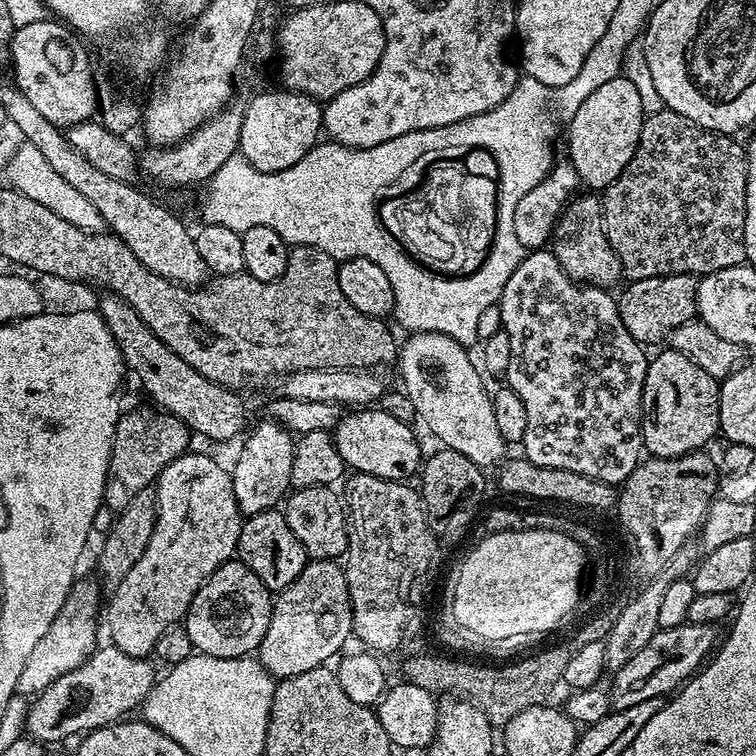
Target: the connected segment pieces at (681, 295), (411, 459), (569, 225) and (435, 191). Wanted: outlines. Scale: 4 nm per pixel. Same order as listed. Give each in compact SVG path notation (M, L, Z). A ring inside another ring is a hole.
M686 274L659 276L658 278L642 278L633 280L624 293L619 293L620 317L622 326L630 330L630 334L641 346L656 344L663 341L678 326L697 319L696 286L697 277Z
M364 406L349 412L352 413L341 415L337 422L334 439L338 454L342 454L345 465L352 472L365 472L383 480L404 482L421 471L420 440L412 433L412 424L399 421L380 406Z
M581 194L573 195L572 199L568 201L564 206L564 211L561 212L559 220L556 221L556 229L552 231L552 238L550 241L550 250L553 254L558 258L558 262L560 263L560 269L565 272L568 277L572 280L578 280L585 284L594 284L597 286L612 286L608 284L612 284L616 279L621 279L622 273L620 270L620 263L618 262L618 258L614 254L614 250L610 246L610 242L604 237L604 227L602 226L602 200L599 195L596 194L588 194L592 196L580 196Z
M452 150L434 152L428 156L428 164L420 164L420 174L426 176L426 186L416 198L405 197L404 201L393 200L382 207L384 222L388 229L395 232L399 237L405 237L406 242L414 254L420 260L428 260L428 272L438 274L448 280L464 280L464 276L474 274L474 270L480 266L480 262L490 254L492 250L492 230L494 230L494 208L502 208L502 190L500 180L482 180L476 176L470 176L458 160L452 160Z

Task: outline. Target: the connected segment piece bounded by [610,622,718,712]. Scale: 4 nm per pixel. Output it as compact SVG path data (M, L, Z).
M682 623L673 628L660 628L626 666L622 666L611 677L610 695L615 711L626 710L626 706L635 706L637 702L646 702L650 698L668 698L688 680L713 655L718 644L717 629L710 624Z

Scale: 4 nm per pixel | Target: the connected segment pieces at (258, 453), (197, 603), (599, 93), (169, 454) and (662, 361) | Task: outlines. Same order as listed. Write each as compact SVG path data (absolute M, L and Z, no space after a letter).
M267 423L260 424L252 433L247 433L248 441L241 446L240 453L236 456L236 465L231 465L230 468L234 498L245 517L275 509L292 488L290 466L294 466L296 440L293 433L282 425Z
M233 558L218 566L218 570L210 574L208 581L198 590L198 594L194 594L182 623L186 634L190 634L193 649L201 656L214 658L252 656L259 649L262 638L266 638L273 603L273 593L264 585L262 578L258 578L258 574L254 574L254 570L250 570L250 566L246 566L243 560Z
M625 75L615 76L579 101L568 128L568 156L577 179L592 188L603 190L626 168L646 119L638 89Z
M147 407L136 408L133 412L125 411L112 439L103 503L107 507L109 504L113 510L125 508L133 500L134 494L149 491L155 485L161 470L190 448L190 430L180 419L169 412Z
M671 350L653 355L644 371L640 439L652 458L674 458L707 449L720 432L720 385L686 354Z

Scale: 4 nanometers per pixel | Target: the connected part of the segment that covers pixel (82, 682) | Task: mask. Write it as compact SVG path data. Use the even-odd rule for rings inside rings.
M111 646L97 647L82 666L70 670L70 674L62 674L58 682L50 682L29 703L33 704L28 708L27 735L41 742L64 740L125 719L143 705L158 679L151 663L151 659L122 654L122 650Z

